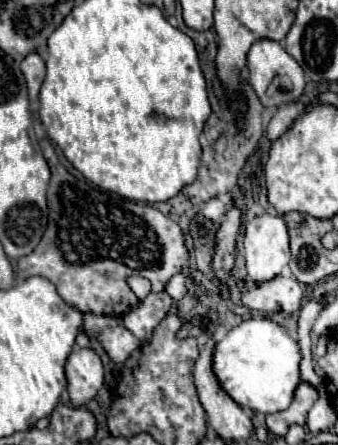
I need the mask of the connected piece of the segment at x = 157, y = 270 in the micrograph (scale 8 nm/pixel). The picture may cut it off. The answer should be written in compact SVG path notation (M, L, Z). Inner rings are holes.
M40 144L52 170L48 186L48 226L40 246L18 260L18 278L48 278L62 300L80 312L124 316L138 302L126 284L126 276L138 274L152 282L152 290L164 290L166 282L188 264L180 226L160 210L130 202L90 182L78 188L78 180L58 162L52 144Z

